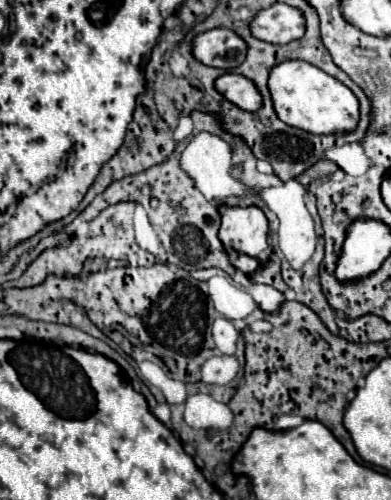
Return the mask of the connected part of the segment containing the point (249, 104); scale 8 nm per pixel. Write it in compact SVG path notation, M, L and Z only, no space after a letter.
M224 73L214 81L214 87L220 95L244 111L256 111L262 105L262 97L256 91L254 83L242 75Z

